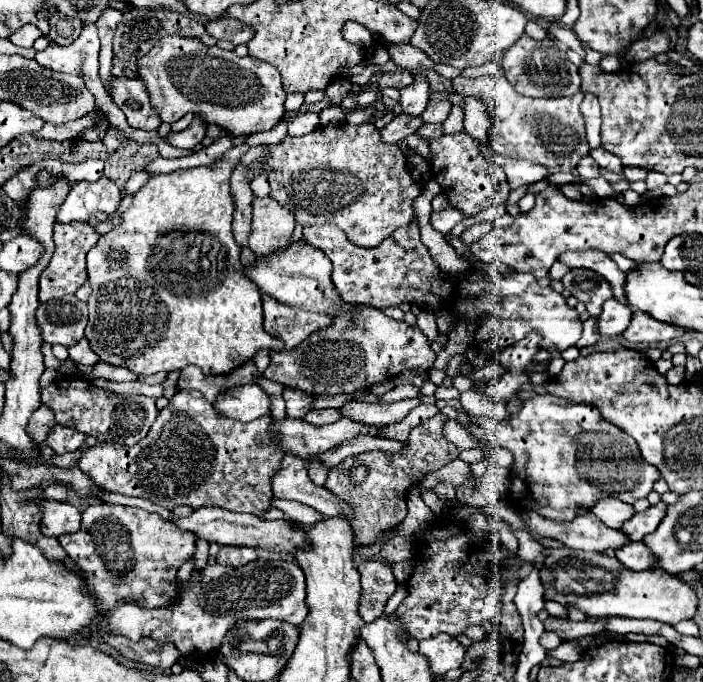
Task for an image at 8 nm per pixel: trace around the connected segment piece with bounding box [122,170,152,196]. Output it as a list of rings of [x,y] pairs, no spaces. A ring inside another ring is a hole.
[[[140,170],[140,172],[134,172],[132,176],[130,176],[130,180],[126,182],[126,186],[122,188],[122,196],[126,194],[126,192],[136,192],[140,186],[144,186],[146,182],[148,182],[148,178],[150,178],[152,174],[150,172],[146,172],[146,170]]]

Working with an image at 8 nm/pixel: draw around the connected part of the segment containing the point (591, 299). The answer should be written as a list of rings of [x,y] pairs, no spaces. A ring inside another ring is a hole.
[[[572,268],[562,278],[562,284],[572,296],[586,304],[590,316],[600,316],[602,304],[612,298],[610,284],[600,274],[586,268]]]

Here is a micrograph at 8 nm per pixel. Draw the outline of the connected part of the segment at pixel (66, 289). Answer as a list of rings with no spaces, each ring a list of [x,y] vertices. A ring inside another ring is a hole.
[[[72,222],[72,224],[54,224],[54,242],[56,252],[48,264],[48,268],[40,274],[40,302],[60,298],[64,294],[74,294],[82,284],[88,282],[86,276],[86,254],[98,242],[100,234],[92,224]]]

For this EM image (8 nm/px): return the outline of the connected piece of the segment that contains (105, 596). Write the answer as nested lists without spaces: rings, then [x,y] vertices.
[[[92,502],[82,512],[82,528],[74,534],[58,536],[62,548],[68,556],[78,564],[82,572],[86,572],[88,586],[100,598],[100,610],[108,612],[118,600],[136,600],[136,604],[146,608],[166,606],[176,594],[176,572],[184,560],[188,560],[196,552],[196,536],[192,532],[184,532],[176,528],[172,522],[160,518],[158,514],[146,512],[136,506],[120,506],[106,502]]]

